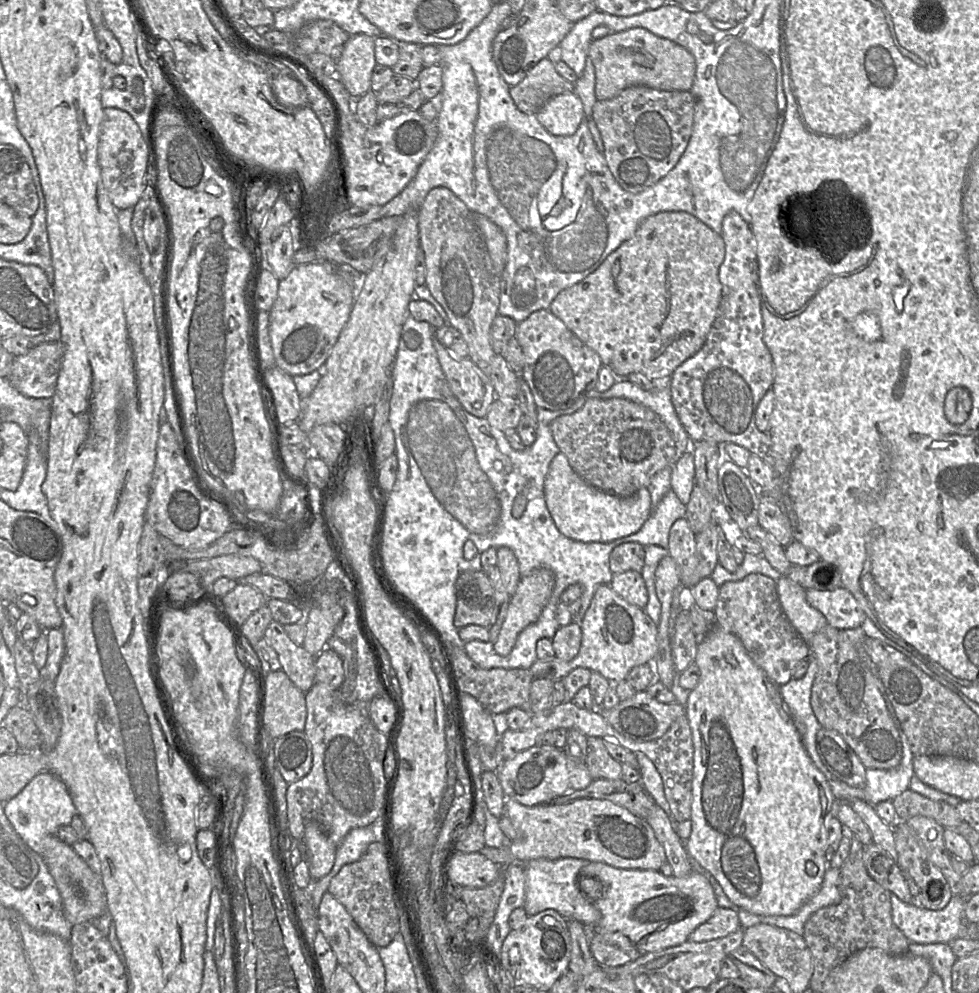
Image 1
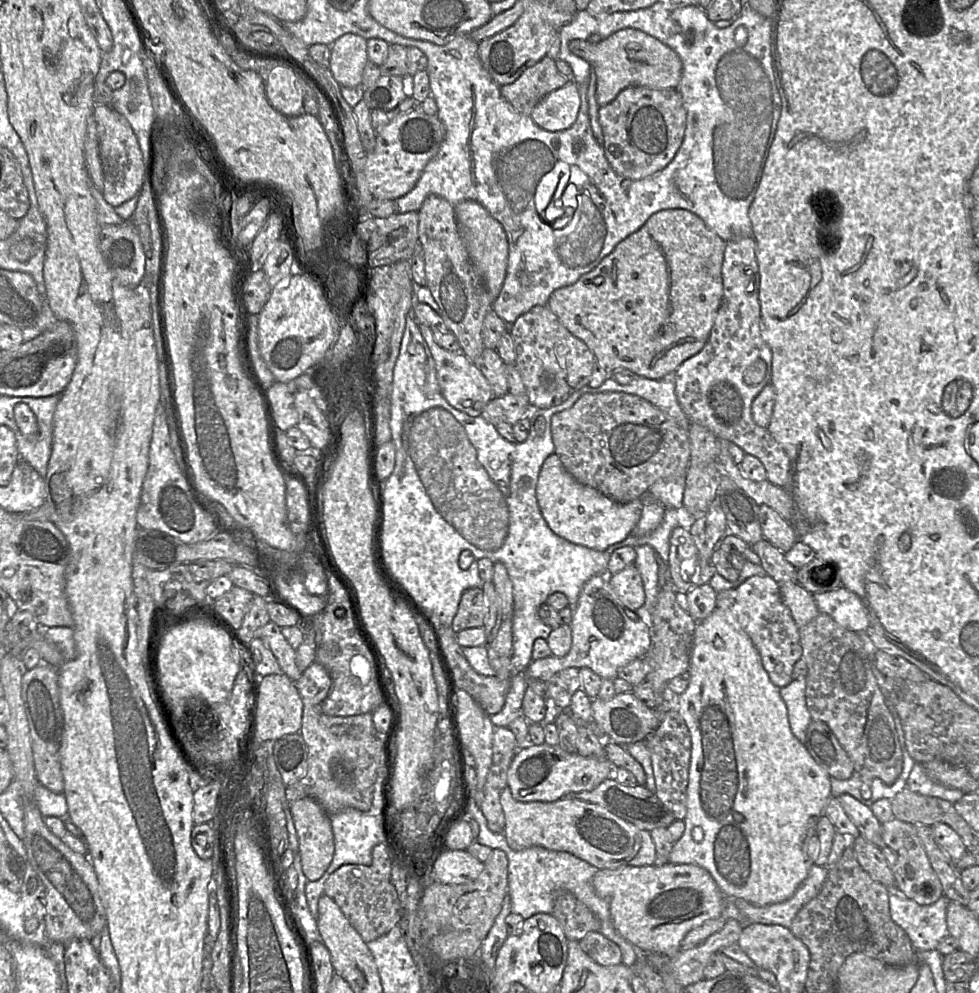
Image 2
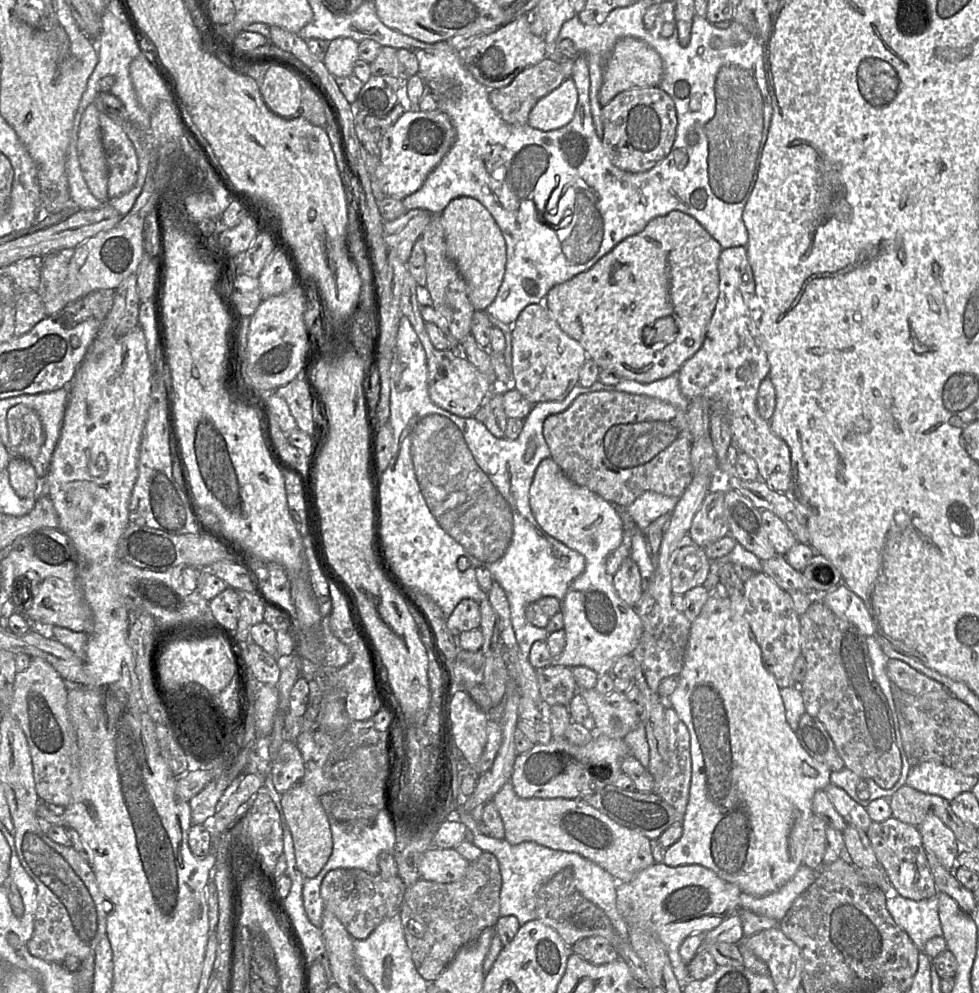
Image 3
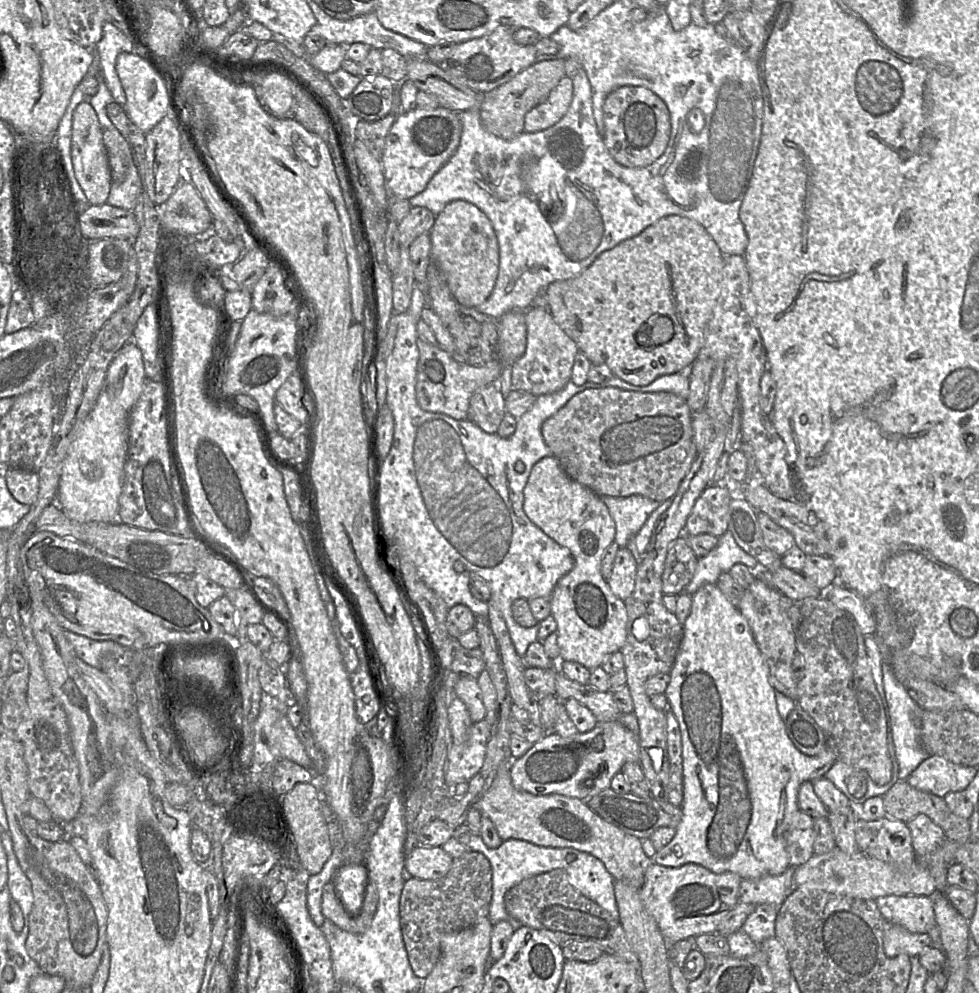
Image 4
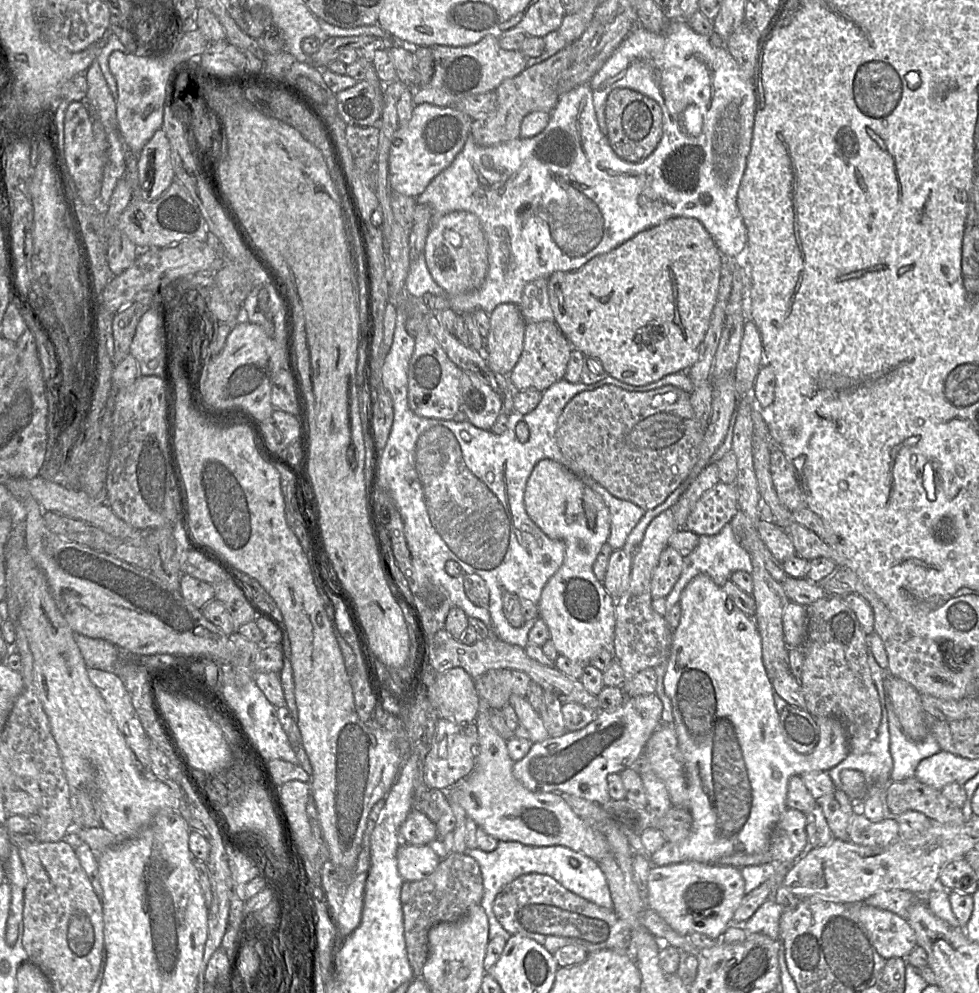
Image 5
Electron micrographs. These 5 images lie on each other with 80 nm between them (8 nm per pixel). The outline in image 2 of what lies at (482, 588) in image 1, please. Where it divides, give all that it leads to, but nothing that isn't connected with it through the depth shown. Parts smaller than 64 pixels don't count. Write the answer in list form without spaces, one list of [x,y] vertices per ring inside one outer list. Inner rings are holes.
[[[469,588],[461,596],[451,628],[458,633],[469,628],[483,627],[486,614],[487,606],[482,589]]]

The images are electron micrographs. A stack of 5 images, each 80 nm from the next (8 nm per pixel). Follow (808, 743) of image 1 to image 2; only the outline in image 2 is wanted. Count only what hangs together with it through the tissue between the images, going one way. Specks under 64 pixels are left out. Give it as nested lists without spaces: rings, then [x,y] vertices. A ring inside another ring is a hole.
[[[806,677],[793,680],[779,689],[786,705],[788,721],[793,734],[804,744],[806,730],[812,717],[806,705]]]

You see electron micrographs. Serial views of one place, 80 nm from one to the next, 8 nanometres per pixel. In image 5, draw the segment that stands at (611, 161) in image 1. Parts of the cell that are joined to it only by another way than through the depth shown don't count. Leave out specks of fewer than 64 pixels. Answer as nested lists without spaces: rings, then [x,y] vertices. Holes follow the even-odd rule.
[[[618,88],[610,92],[605,108],[607,138],[619,158],[640,163],[650,156],[663,135],[663,113],[659,104],[632,89]]]

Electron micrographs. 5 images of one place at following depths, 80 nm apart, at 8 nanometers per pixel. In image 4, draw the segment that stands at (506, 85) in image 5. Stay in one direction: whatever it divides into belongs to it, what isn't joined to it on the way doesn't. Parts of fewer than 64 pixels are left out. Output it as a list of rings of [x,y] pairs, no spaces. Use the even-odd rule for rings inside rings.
[[[565,59],[546,60],[534,63],[516,74],[508,82],[483,94],[479,107],[483,127],[493,135],[504,140],[512,140],[524,132],[526,114],[545,102],[550,92],[565,76]]]

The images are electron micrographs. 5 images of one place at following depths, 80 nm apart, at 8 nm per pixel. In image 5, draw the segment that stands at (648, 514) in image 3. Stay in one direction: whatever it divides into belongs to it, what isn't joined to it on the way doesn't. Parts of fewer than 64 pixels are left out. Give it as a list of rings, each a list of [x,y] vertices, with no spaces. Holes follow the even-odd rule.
[[[588,480],[588,485],[602,498],[610,514],[610,534],[607,544],[613,550],[622,549],[628,535],[644,515],[645,511],[638,505],[612,496],[606,489]]]

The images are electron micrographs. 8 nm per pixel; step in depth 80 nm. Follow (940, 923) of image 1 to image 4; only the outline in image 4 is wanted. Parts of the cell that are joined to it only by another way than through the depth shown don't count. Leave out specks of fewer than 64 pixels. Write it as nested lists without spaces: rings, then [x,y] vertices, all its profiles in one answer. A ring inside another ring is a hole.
[[[887,895],[876,899],[882,916],[911,933],[925,934],[937,924],[933,898],[915,895]]]

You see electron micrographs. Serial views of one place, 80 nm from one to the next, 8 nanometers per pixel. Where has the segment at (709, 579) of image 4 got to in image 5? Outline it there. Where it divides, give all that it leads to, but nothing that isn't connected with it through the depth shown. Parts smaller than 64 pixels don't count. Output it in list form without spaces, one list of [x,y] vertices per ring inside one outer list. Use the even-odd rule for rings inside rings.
[[[730,523],[715,535],[700,535],[696,548],[684,557],[681,575],[674,585],[672,591],[665,597],[666,611],[670,612],[672,607],[679,602],[680,596],[687,584],[697,575],[706,574],[713,579],[719,587],[722,587],[735,571],[746,571],[751,573],[753,569],[749,553],[737,542]]]

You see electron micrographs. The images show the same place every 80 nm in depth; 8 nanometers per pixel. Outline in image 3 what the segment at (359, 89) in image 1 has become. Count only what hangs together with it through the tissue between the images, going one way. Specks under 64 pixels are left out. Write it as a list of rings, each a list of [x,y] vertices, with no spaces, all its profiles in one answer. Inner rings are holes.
[[[348,37],[336,38],[329,43],[323,63],[334,77],[353,75],[355,63],[359,60],[358,43]]]

